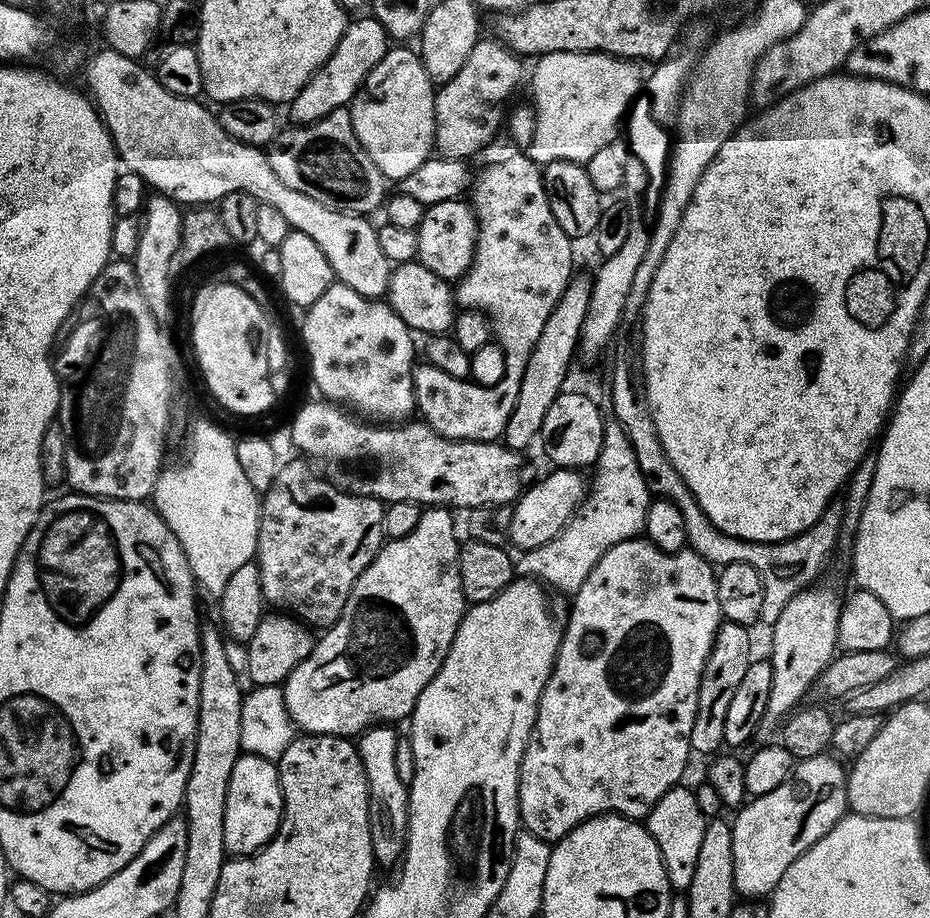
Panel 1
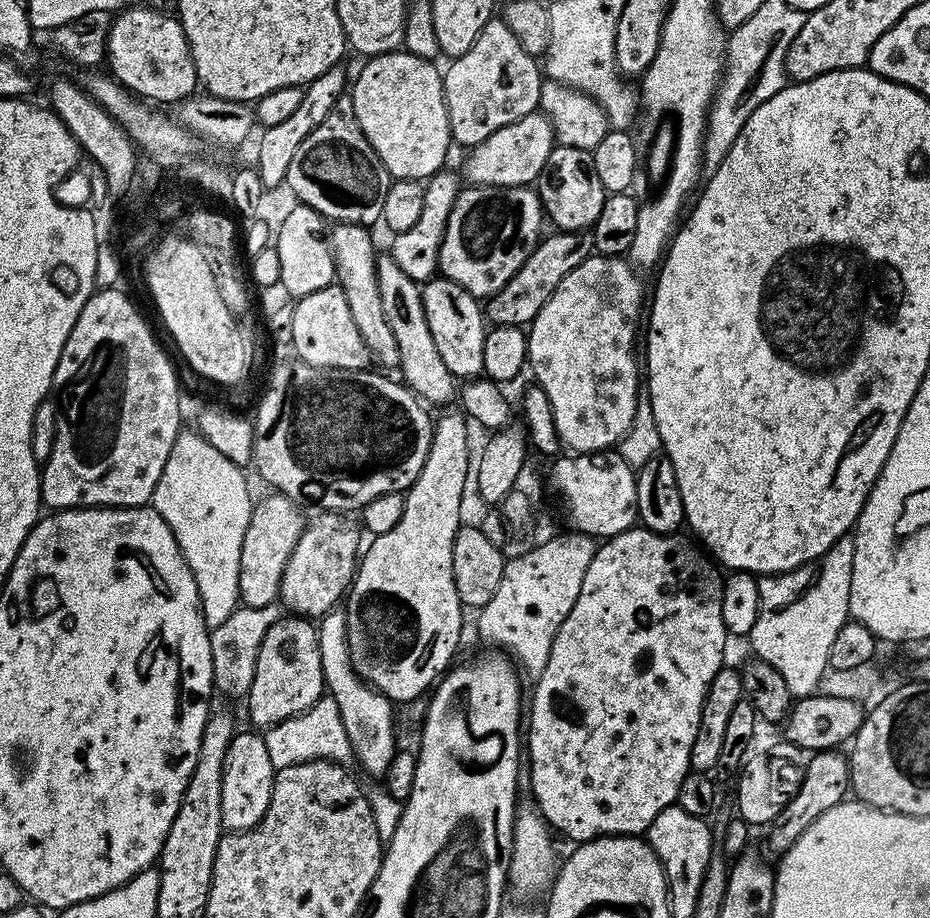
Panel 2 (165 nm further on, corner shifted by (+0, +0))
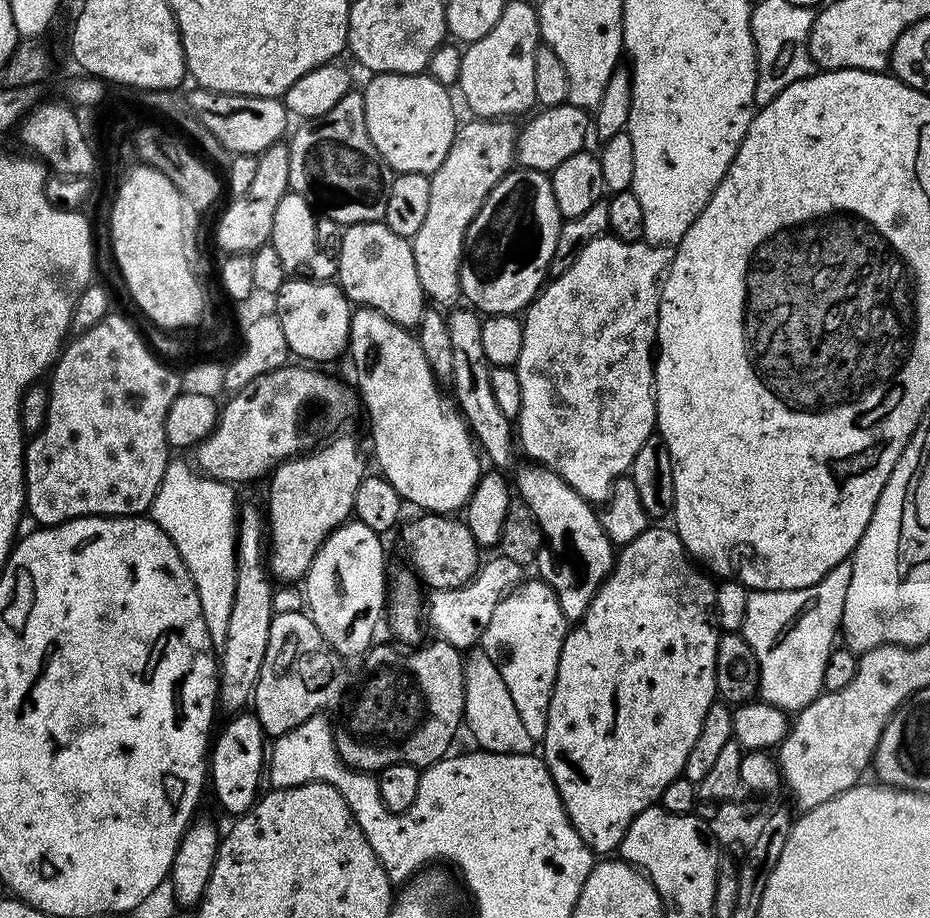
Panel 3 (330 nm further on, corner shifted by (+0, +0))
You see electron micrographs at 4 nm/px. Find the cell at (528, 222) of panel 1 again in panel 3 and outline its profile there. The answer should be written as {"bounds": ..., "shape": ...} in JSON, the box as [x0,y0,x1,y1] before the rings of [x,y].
{"bounds":[336,222,426,329],"shape":[[[383,222],[374,224],[350,224],[343,229],[344,237],[338,240],[336,270],[338,283],[353,305],[373,308],[390,318],[400,328],[415,329],[426,307],[422,282],[418,282],[418,270],[414,270],[414,250],[409,237],[394,234]]]}

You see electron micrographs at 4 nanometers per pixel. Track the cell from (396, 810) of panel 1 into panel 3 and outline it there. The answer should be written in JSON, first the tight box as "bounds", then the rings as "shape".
{"bounds":[302,519,390,657],"shape":[[[349,519],[347,524],[340,525],[324,539],[318,554],[314,554],[314,562],[310,562],[310,570],[304,575],[302,591],[306,611],[337,656],[363,657],[373,647],[372,635],[380,624],[380,616],[382,620],[385,615],[390,580],[386,572],[384,576],[384,544],[380,540],[383,540],[381,533],[370,530],[370,526],[366,526],[361,520]]]}

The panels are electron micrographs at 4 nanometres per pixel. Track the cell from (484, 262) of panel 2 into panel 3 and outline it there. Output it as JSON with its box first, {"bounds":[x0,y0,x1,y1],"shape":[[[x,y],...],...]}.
{"bounds":[460,167,562,316],"shape":[[[513,167],[507,172],[501,180],[499,180],[490,190],[490,194],[486,198],[486,202],[482,202],[482,206],[478,210],[478,214],[470,222],[470,226],[466,230],[466,238],[464,239],[464,257],[460,263],[460,295],[477,313],[487,314],[490,316],[511,316],[520,314],[527,309],[528,305],[540,295],[546,281],[550,276],[552,267],[552,259],[556,253],[558,246],[558,234],[560,233],[560,225],[562,217],[558,210],[558,202],[554,202],[554,190],[552,189],[552,177],[547,172],[539,172],[533,168]]]}

